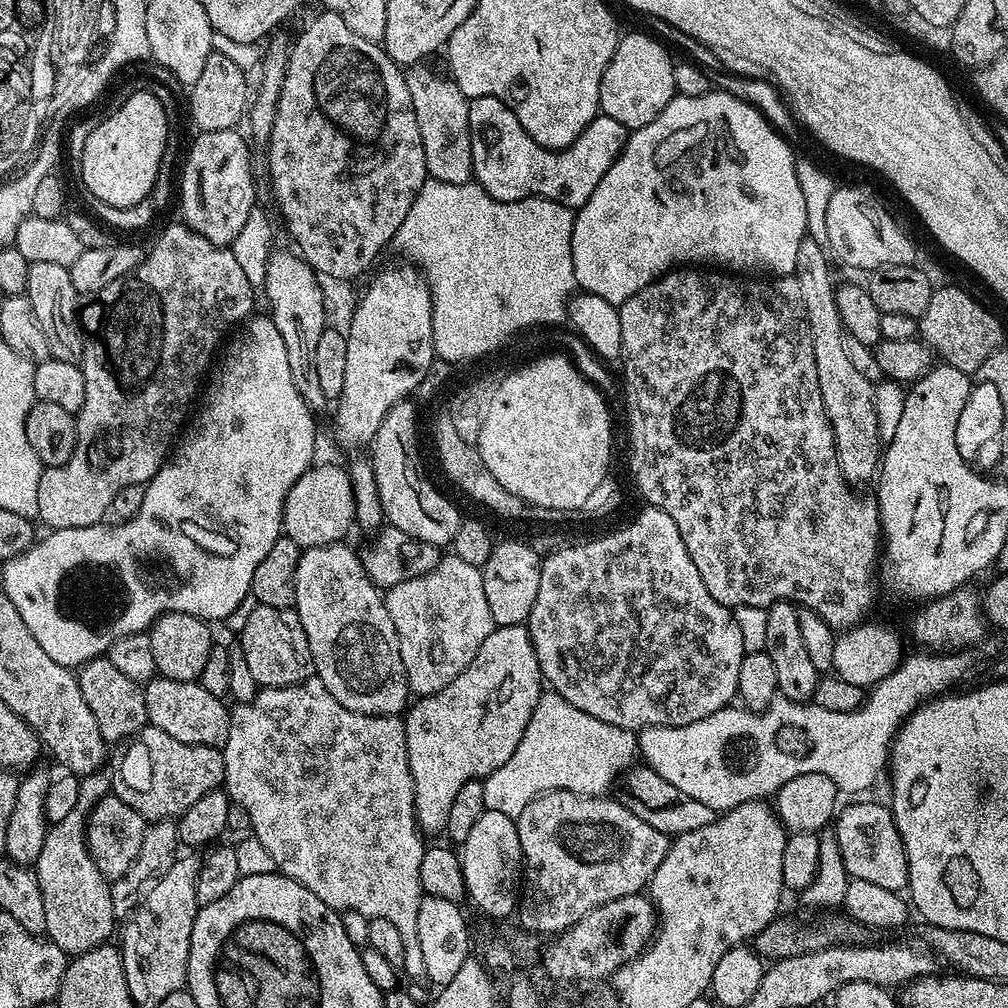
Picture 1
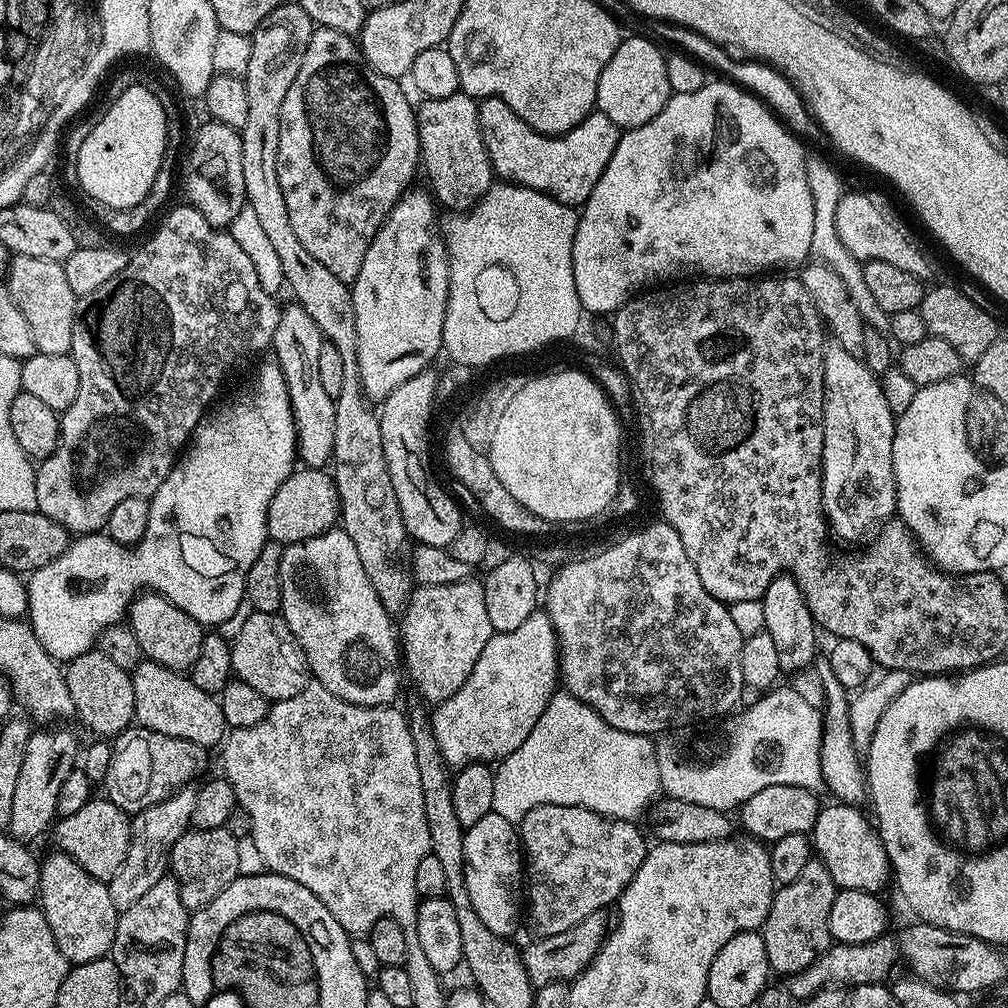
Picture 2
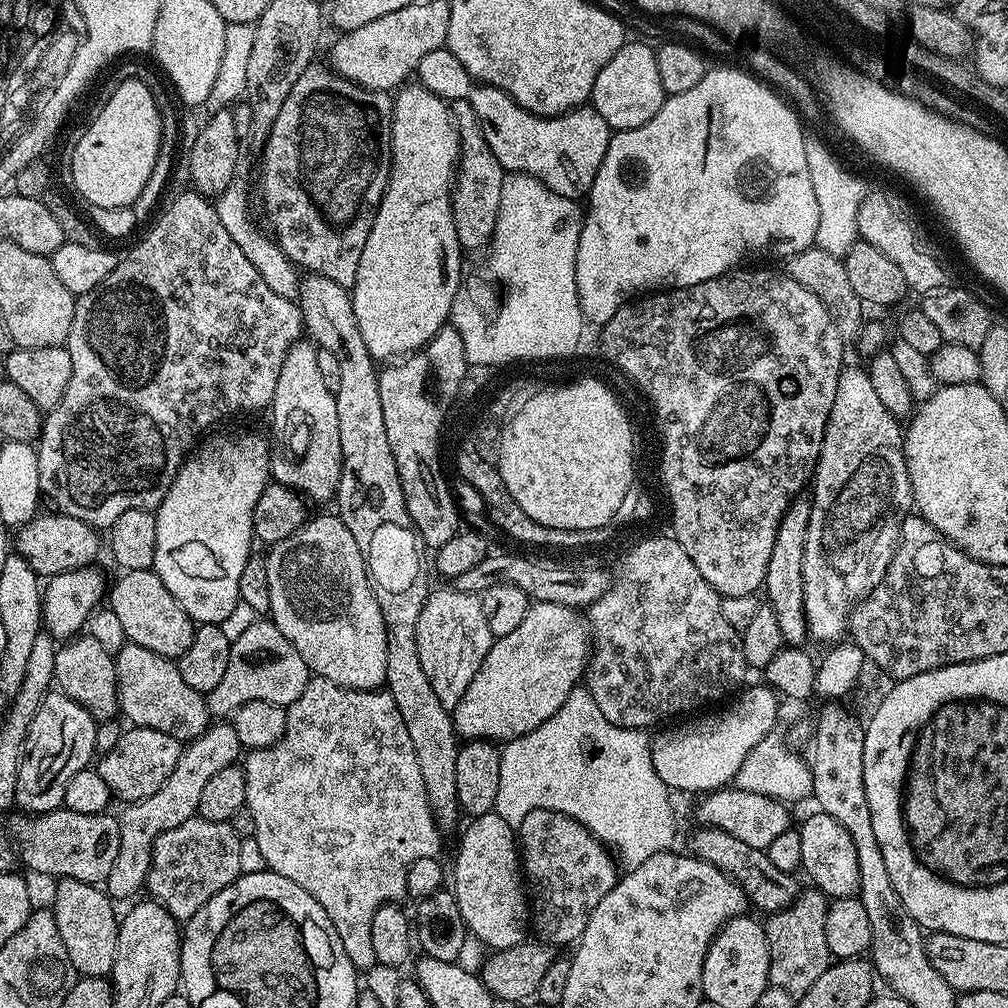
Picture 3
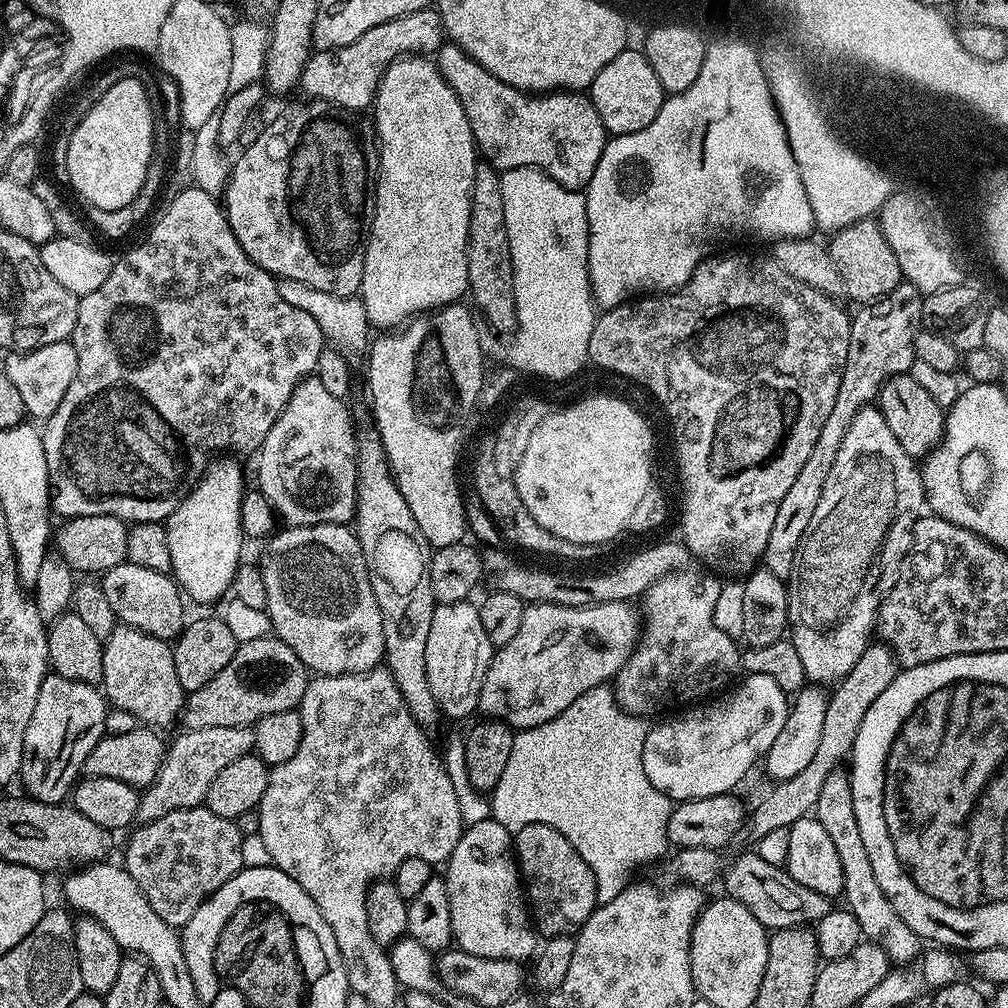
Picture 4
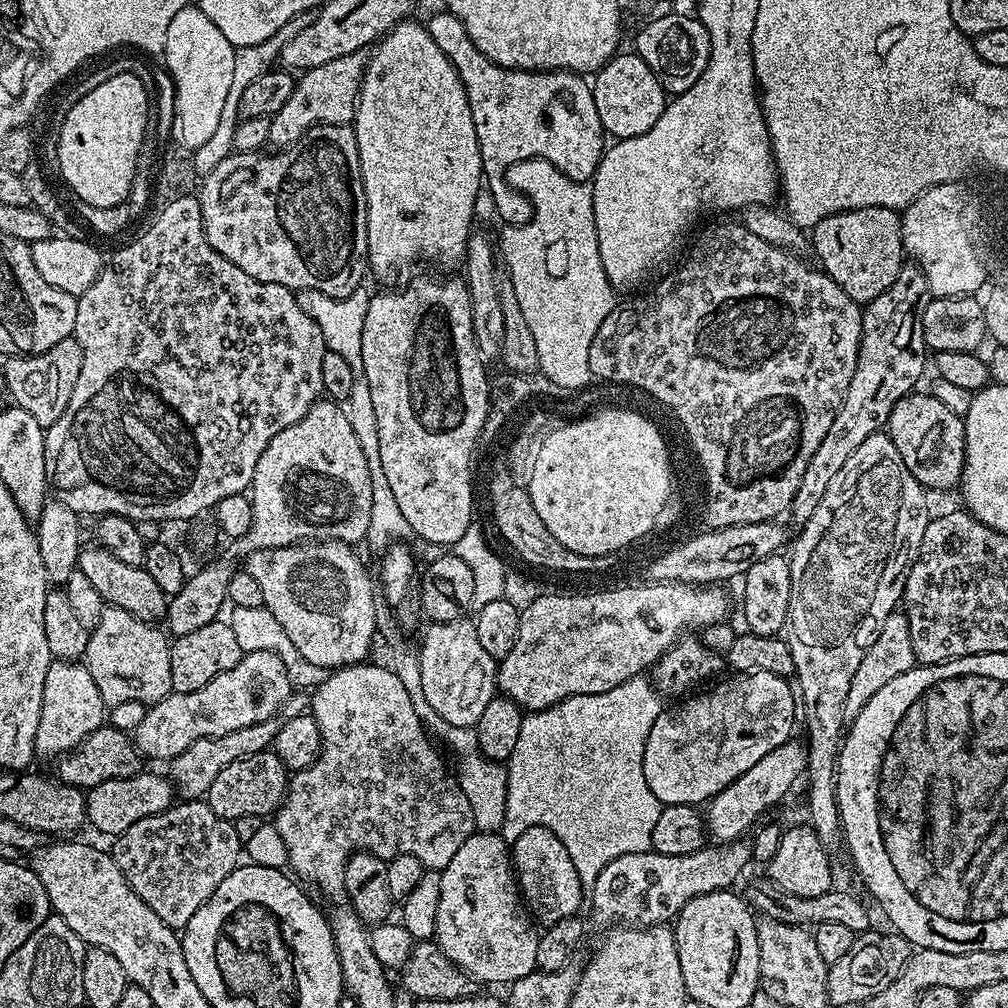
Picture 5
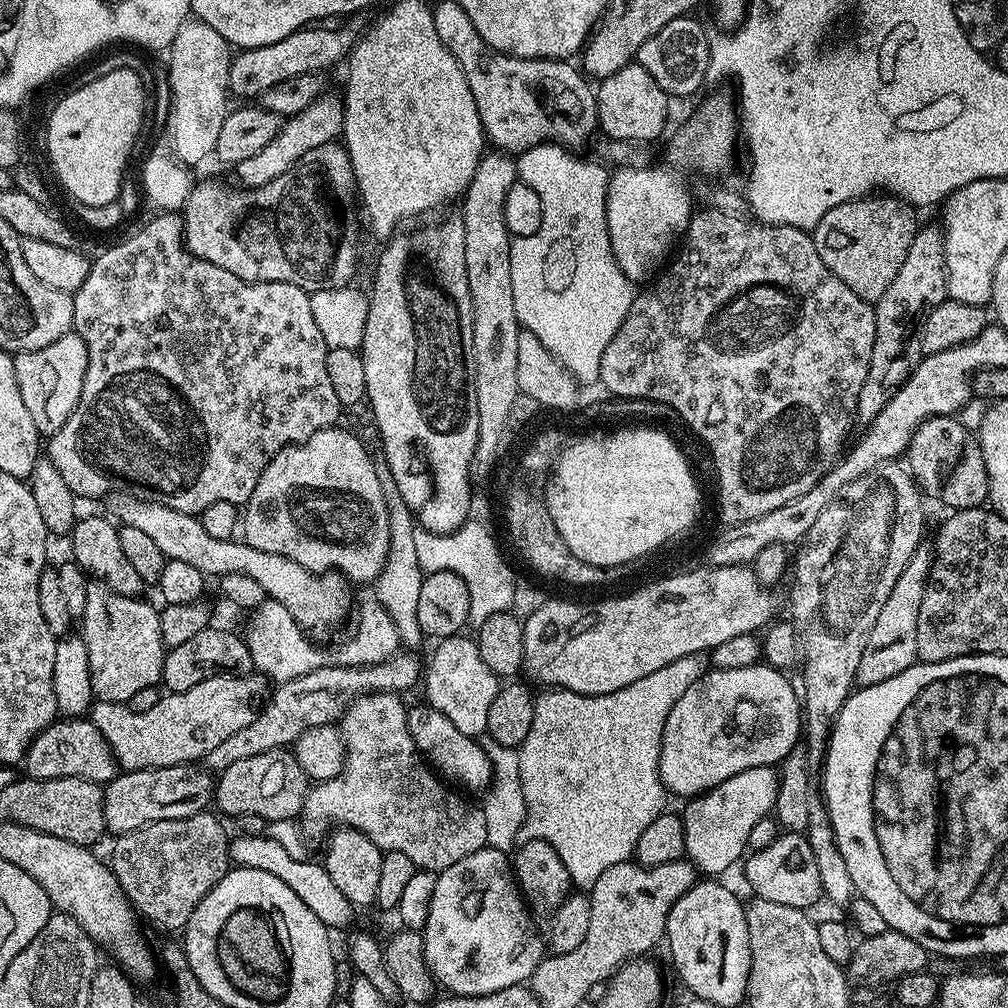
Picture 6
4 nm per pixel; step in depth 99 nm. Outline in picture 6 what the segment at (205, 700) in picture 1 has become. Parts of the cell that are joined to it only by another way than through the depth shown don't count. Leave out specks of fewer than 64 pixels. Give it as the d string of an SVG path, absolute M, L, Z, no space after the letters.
M102 582L89 583L82 623L90 658L92 695L97 701L122 704L129 702L138 690L161 683L166 649L162 642L160 614L144 598L123 596Z

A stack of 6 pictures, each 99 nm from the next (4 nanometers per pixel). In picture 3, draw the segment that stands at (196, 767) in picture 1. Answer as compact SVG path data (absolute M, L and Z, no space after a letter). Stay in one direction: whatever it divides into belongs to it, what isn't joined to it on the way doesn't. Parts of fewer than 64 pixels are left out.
M132 726L121 735L114 750L103 753L99 757L98 771L113 797L121 796L124 802L145 800L164 785L170 774L174 774L181 751L181 741L169 732Z

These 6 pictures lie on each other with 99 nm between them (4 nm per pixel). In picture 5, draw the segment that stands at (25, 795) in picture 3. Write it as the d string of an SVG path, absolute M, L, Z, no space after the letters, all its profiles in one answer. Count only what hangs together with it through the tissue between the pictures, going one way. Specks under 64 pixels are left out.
M53 659L50 670L46 670L46 690L42 690L42 718L38 720L38 734L34 738L37 757L55 761L85 740L94 730L102 727L106 720L106 706L94 678L90 678L83 663Z

